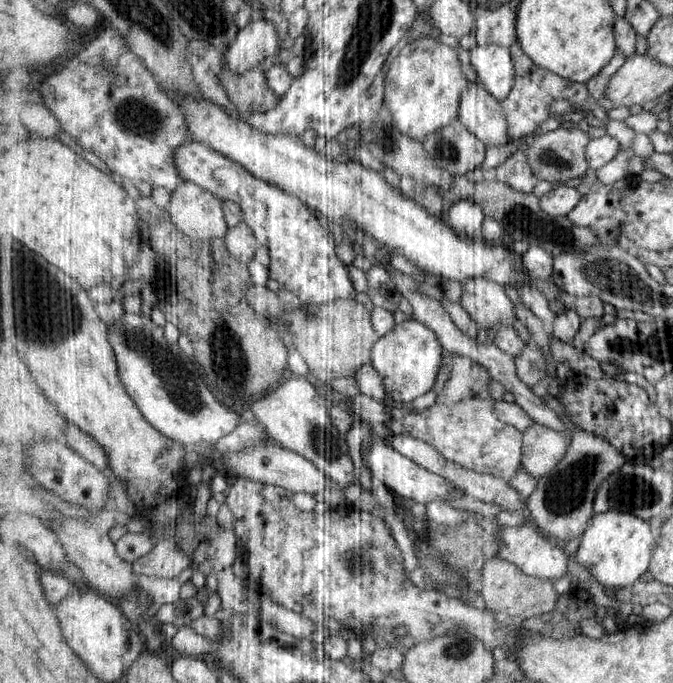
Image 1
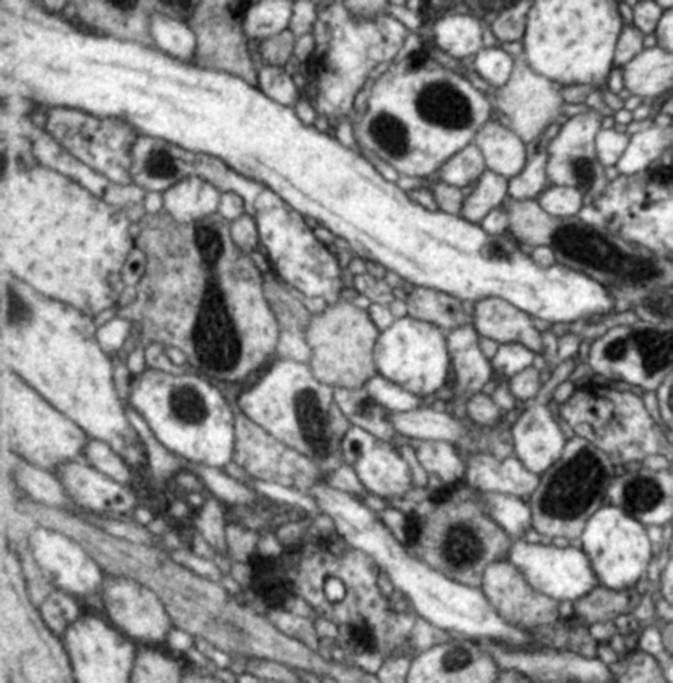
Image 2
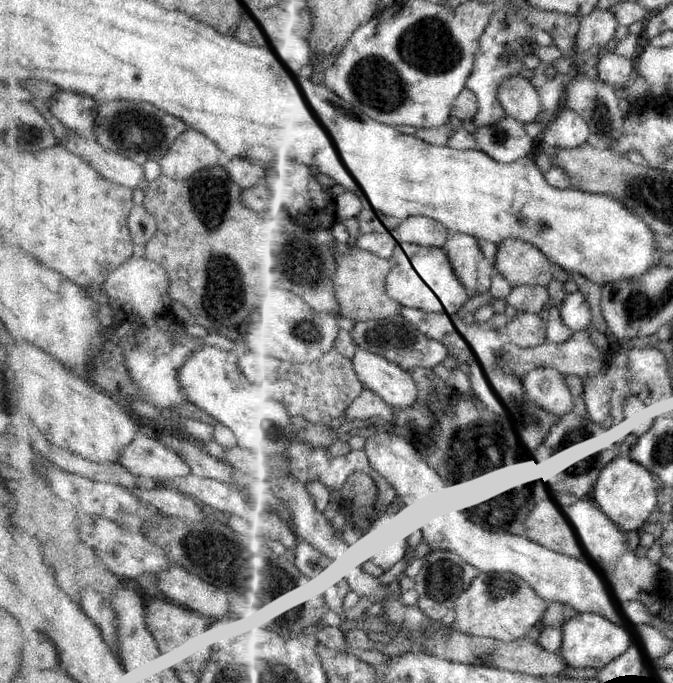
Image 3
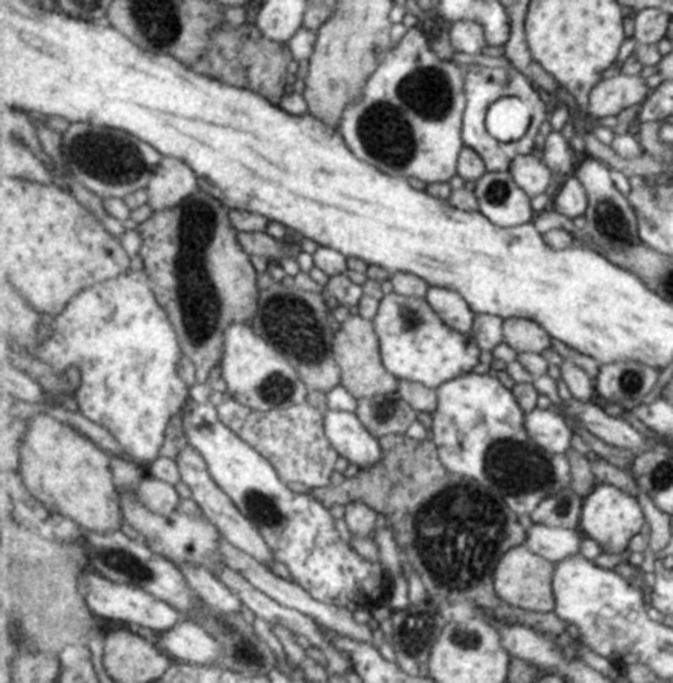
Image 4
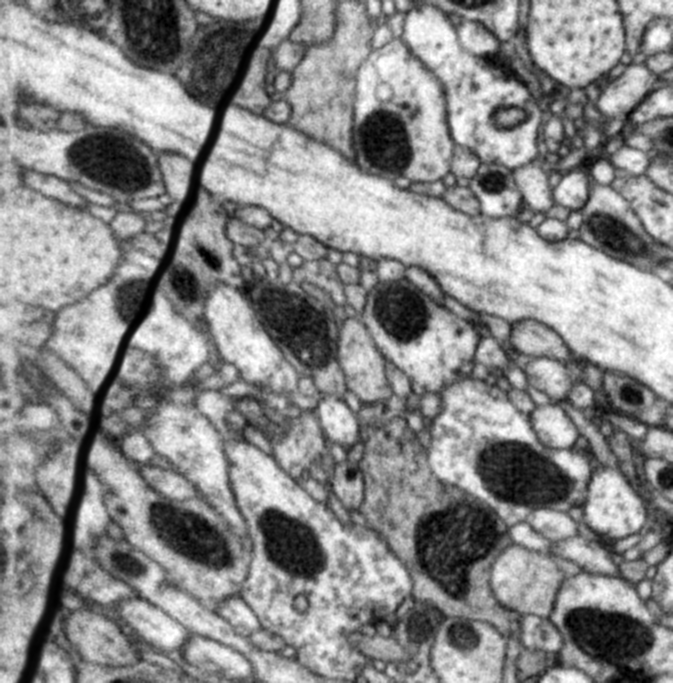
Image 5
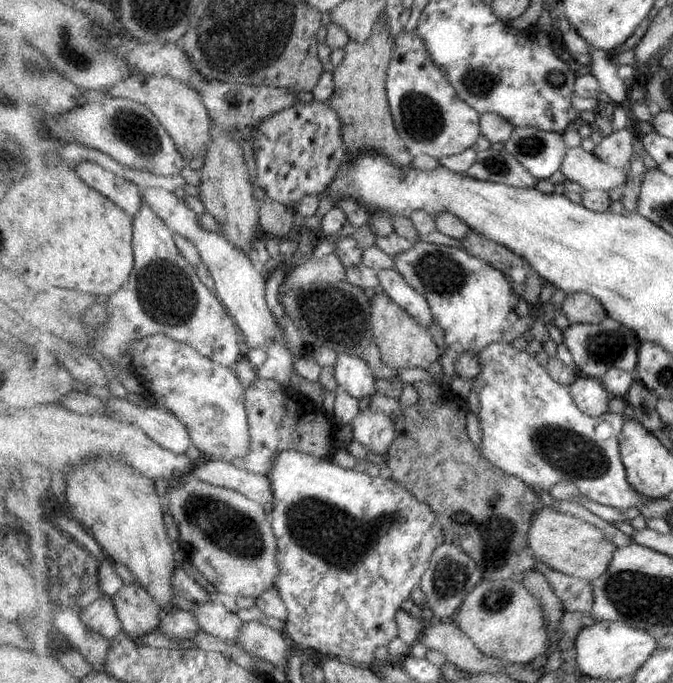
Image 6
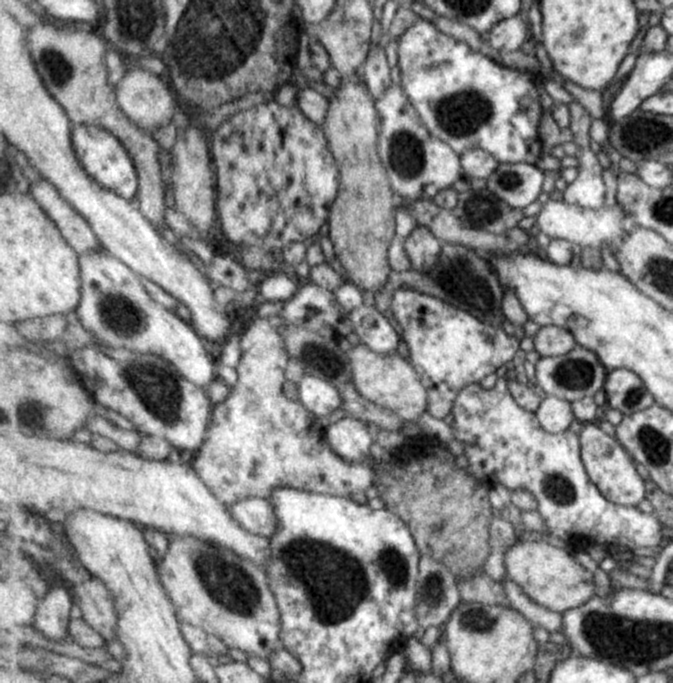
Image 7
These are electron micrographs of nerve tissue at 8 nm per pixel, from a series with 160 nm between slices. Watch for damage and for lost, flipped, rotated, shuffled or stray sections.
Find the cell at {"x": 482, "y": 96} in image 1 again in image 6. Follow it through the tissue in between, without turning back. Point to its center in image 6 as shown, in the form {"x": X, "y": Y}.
{"x": 583, "y": 166}

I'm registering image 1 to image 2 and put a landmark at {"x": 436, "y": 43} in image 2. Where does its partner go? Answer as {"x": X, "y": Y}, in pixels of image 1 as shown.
{"x": 431, "y": 21}

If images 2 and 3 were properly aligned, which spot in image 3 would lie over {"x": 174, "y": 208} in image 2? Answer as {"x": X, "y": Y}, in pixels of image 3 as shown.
{"x": 181, "y": 177}

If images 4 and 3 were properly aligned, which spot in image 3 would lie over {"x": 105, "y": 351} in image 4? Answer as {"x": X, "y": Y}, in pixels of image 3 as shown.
{"x": 120, "y": 318}

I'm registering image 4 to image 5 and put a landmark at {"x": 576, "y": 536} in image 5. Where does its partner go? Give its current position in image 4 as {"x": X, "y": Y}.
{"x": 576, "y": 534}

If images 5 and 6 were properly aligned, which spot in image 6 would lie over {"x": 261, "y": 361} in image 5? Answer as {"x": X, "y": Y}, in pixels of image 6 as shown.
{"x": 286, "y": 352}

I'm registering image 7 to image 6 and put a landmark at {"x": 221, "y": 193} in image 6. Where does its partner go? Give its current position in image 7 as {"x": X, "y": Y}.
{"x": 187, "y": 218}

